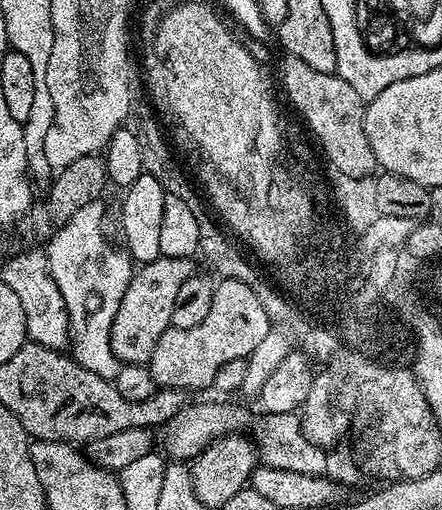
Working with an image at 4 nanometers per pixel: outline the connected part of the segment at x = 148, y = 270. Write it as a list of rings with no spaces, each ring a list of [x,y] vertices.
[[[161,257],[135,268],[130,285],[118,305],[114,325],[110,329],[110,349],[121,364],[147,364],[151,360],[162,333],[172,326],[174,301],[178,297],[178,289],[182,289],[182,281],[186,281],[186,277],[194,273],[192,265],[192,259]]]

